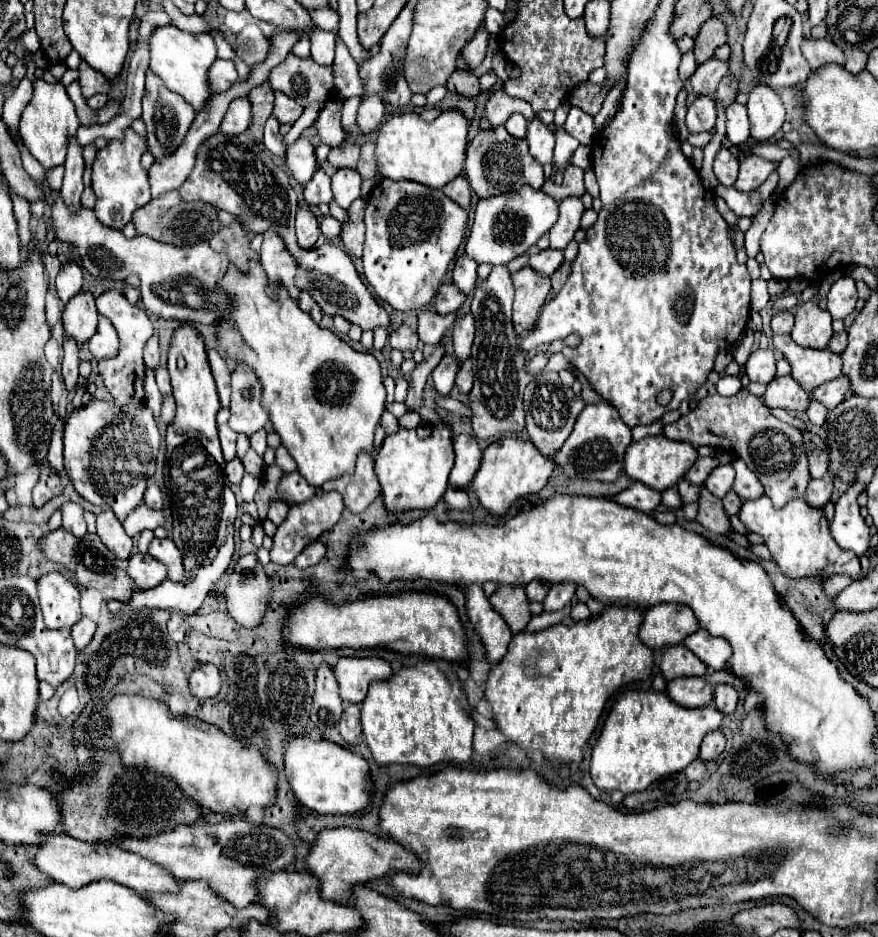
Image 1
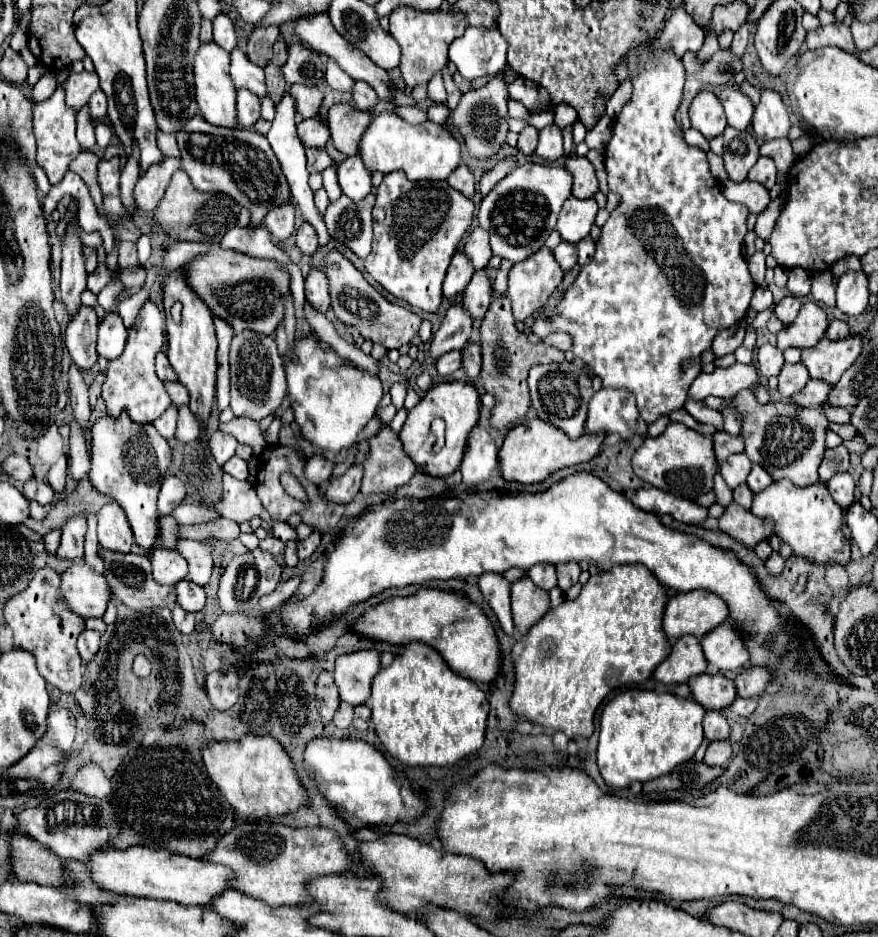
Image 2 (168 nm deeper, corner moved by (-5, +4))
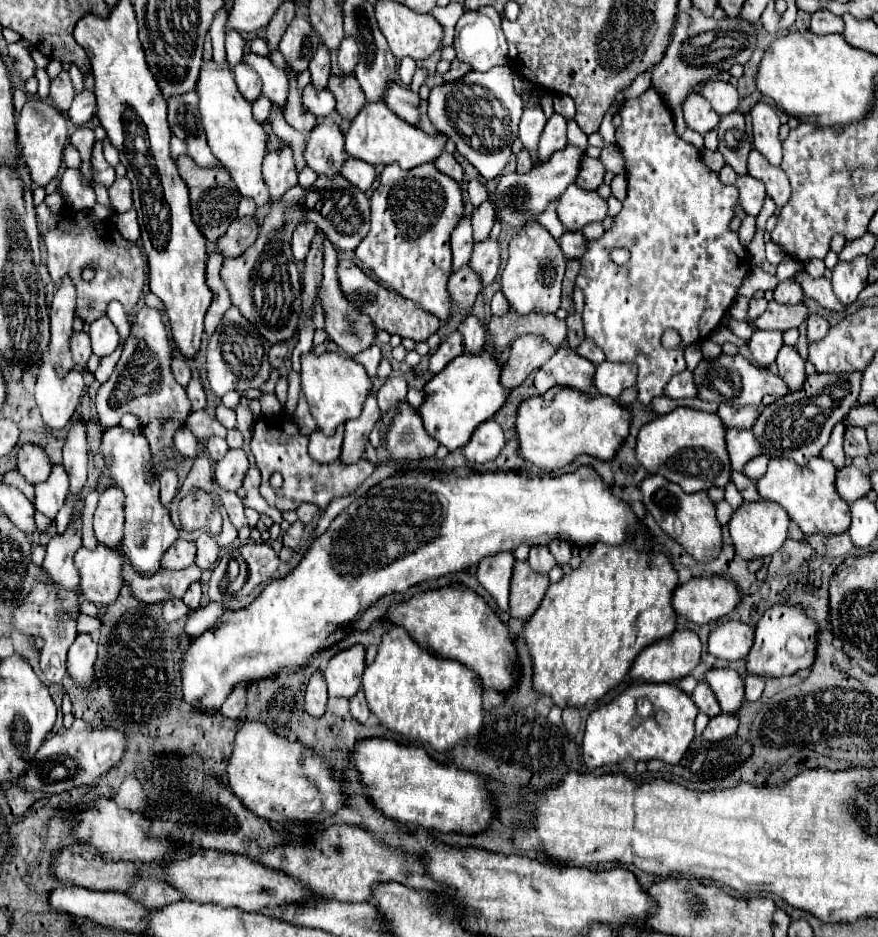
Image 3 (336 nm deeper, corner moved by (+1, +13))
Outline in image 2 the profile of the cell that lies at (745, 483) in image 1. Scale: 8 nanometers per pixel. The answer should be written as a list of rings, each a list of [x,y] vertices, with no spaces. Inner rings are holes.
[[[752,466],[752,472],[748,474],[748,480],[746,484],[750,486],[750,490],[756,494],[756,492],[762,492],[764,488],[768,488],[774,480],[770,478],[770,474],[766,474],[766,470],[762,466]]]

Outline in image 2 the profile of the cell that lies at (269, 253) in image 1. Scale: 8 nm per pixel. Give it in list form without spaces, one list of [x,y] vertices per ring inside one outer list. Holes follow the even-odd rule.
[[[280,206],[280,208],[272,208],[264,220],[264,226],[268,228],[268,232],[278,238],[278,240],[288,240],[294,232],[294,206]]]

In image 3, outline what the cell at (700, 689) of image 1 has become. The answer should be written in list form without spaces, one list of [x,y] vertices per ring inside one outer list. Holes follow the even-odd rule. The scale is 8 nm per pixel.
[[[712,669],[704,675],[716,699],[722,707],[722,713],[736,713],[744,703],[744,681],[732,669]]]

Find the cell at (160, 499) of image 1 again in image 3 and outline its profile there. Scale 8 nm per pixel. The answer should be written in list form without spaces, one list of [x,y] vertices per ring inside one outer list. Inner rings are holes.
[[[166,469],[160,475],[160,501],[164,507],[168,507],[172,503],[172,499],[176,497],[176,491],[178,491],[178,477],[174,471]]]

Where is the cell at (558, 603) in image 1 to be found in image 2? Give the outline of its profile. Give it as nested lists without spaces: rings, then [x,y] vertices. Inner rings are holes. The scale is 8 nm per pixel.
[[[566,562],[566,564],[556,566],[556,572],[558,572],[558,588],[560,588],[562,592],[566,592],[572,584],[578,582],[580,566],[578,566],[576,562]]]

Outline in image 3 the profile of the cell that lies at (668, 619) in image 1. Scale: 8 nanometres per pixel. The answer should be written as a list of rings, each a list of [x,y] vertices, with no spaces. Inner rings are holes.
[[[722,575],[694,577],[678,585],[672,597],[674,611],[698,625],[716,621],[730,613],[740,601],[740,589]]]

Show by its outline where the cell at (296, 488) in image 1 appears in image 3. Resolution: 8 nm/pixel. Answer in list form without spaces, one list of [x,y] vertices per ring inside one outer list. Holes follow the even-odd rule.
[[[340,425],[332,437],[328,437],[316,429],[310,435],[310,445],[308,445],[310,457],[320,461],[320,463],[336,461],[340,457],[340,451],[342,451],[342,437],[344,437],[344,425]]]

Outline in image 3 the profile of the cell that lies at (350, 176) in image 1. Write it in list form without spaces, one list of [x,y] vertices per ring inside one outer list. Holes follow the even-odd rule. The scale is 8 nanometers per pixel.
[[[350,157],[350,159],[344,163],[340,175],[346,177],[346,179],[348,179],[354,187],[358,187],[360,191],[368,191],[368,189],[372,187],[374,179],[376,179],[374,167],[372,167],[370,163],[366,163],[366,161],[358,161],[358,159],[354,159],[354,157]]]

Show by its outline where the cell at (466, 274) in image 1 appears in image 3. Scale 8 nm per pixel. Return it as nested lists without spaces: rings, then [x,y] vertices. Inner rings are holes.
[[[486,199],[478,209],[472,213],[472,227],[474,227],[474,239],[482,241],[490,235],[490,229],[494,225],[494,203]]]

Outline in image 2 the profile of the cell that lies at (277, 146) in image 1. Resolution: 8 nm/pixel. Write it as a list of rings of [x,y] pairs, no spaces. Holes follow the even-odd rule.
[[[286,92],[286,96],[282,98],[282,102],[276,106],[276,116],[274,116],[274,120],[272,120],[272,128],[268,130],[266,138],[268,138],[268,142],[270,142],[272,150],[274,150],[274,154],[276,154],[278,160],[280,160],[280,166],[282,166],[282,170],[284,170],[284,174],[286,174],[286,180],[288,180],[288,184],[290,184],[290,190],[292,190],[292,198],[294,198],[296,204],[302,208],[302,214],[304,214],[304,218],[306,218],[306,222],[310,222],[310,224],[316,228],[316,234],[318,234],[318,242],[320,242],[320,246],[326,246],[328,240],[330,240],[330,234],[328,234],[326,226],[324,226],[322,214],[314,208],[314,194],[312,194],[312,190],[310,190],[310,186],[308,186],[306,154],[304,154],[304,146],[302,146],[302,142],[300,142],[298,136],[296,136],[294,116],[296,116],[294,102],[292,102],[290,94]]]

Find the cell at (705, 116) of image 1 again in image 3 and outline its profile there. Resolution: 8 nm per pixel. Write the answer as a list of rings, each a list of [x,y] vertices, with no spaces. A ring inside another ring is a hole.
[[[690,93],[684,101],[684,121],[688,129],[704,135],[716,129],[716,125],[720,123],[720,117],[718,113],[714,113],[710,101],[704,101],[700,93]]]

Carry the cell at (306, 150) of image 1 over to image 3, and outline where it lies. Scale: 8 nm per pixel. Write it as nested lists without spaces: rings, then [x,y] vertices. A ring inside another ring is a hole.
[[[306,85],[306,89],[302,91],[302,99],[304,99],[306,109],[312,111],[318,119],[328,117],[336,107],[336,99],[328,89],[316,91],[312,85]]]

